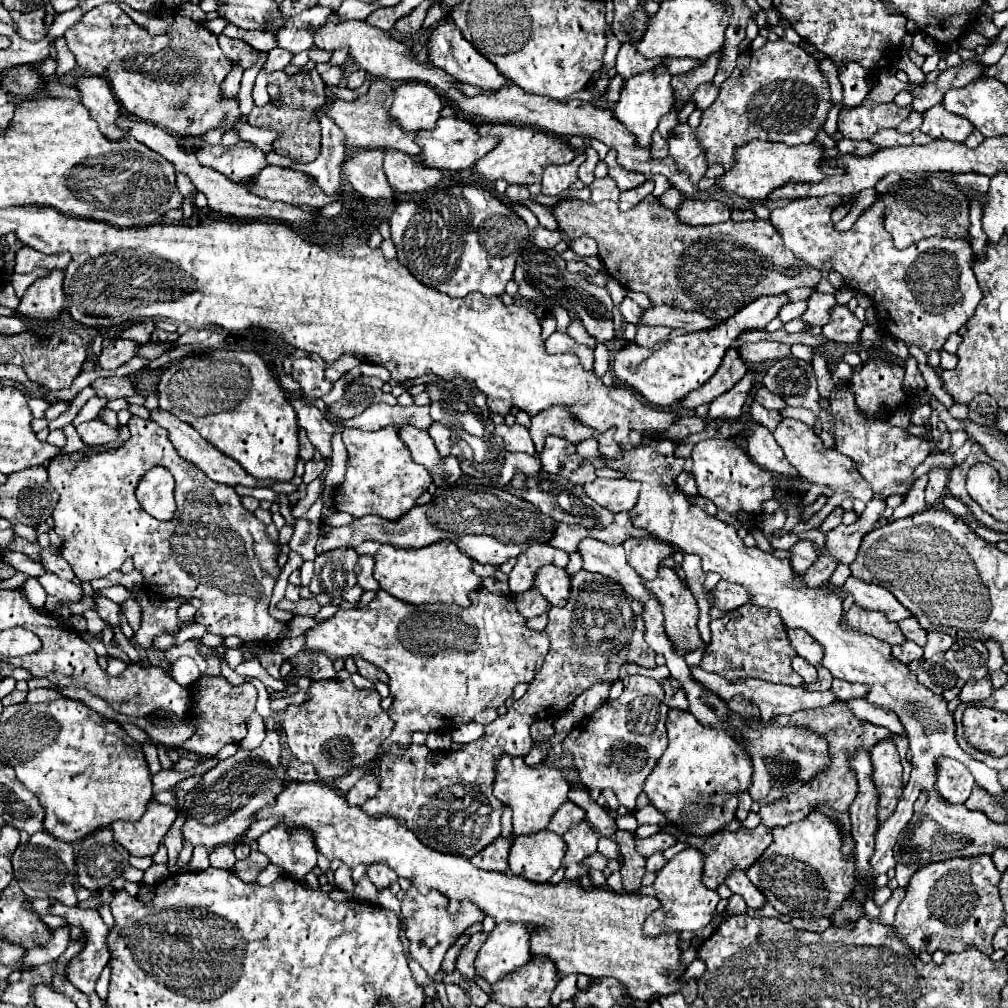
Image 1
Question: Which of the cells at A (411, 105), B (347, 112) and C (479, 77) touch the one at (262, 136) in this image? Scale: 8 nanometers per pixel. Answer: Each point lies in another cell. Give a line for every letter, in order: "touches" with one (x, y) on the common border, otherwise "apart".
A: apart
B: apart
C: apart

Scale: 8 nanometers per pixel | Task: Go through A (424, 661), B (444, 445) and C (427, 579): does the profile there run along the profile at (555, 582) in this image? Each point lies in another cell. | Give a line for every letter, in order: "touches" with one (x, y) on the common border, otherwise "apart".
A: apart
B: apart
C: apart

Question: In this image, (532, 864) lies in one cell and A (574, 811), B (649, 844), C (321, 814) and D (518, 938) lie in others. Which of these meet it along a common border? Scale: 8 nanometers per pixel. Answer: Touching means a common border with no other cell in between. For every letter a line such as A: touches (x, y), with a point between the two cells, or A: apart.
A: touches (554, 833)
B: apart
C: touches (526, 879)
D: apart

